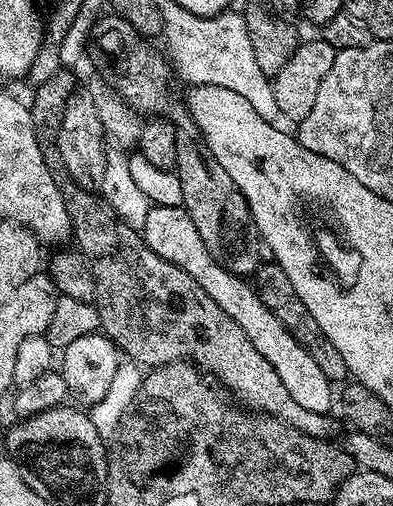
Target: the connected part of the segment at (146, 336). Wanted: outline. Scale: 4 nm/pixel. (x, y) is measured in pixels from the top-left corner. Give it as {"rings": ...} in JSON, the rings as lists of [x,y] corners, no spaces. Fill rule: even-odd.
{"rings":[[[59,70],[49,79],[42,80],[30,98],[32,127],[36,129],[36,140],[42,149],[46,169],[50,169],[50,177],[54,177],[64,198],[72,226],[71,238],[74,243],[76,239],[75,246],[94,273],[94,302],[100,318],[100,331],[137,365],[151,369],[187,361],[211,376],[239,406],[273,415],[298,429],[298,433],[331,440],[336,431],[333,416],[314,413],[298,405],[298,401],[290,397],[286,385],[282,385],[278,373],[274,373],[274,365],[250,345],[250,337],[246,337],[246,333],[242,333],[242,329],[234,325],[218,305],[214,305],[214,297],[210,297],[210,293],[206,293],[186,269],[178,269],[178,265],[158,257],[158,253],[144,243],[143,234],[126,225],[105,199],[85,191],[71,179],[67,165],[62,163],[62,157],[56,151],[56,127],[42,127],[46,121],[59,121],[67,99],[78,87],[71,70]]]}

